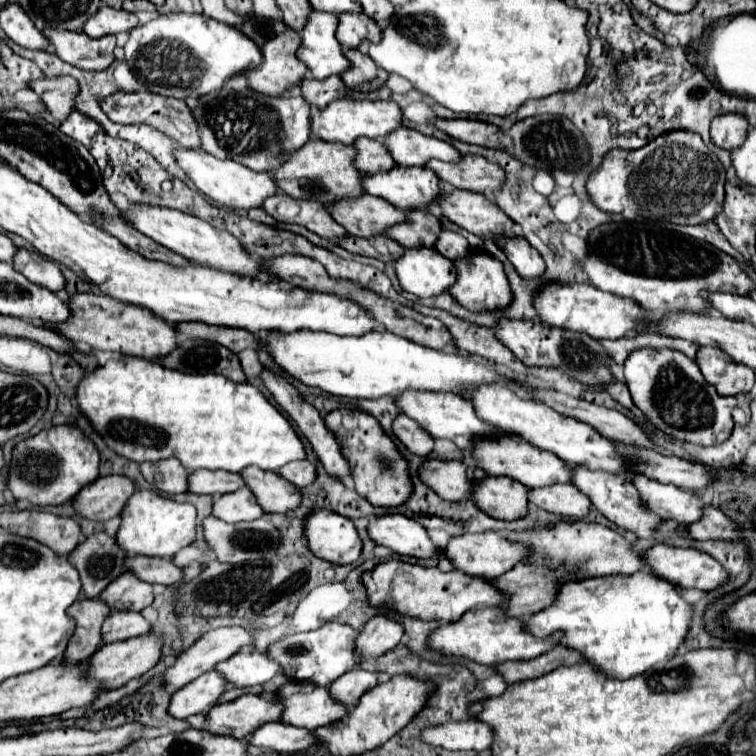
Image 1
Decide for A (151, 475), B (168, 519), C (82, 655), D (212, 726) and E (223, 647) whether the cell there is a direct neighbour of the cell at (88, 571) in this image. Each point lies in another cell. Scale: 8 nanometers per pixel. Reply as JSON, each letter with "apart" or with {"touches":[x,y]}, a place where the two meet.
{"A":"apart","B":{"touches":[119,545]},"C":{"touches":[89,597]},"D":"apart","E":"apart"}

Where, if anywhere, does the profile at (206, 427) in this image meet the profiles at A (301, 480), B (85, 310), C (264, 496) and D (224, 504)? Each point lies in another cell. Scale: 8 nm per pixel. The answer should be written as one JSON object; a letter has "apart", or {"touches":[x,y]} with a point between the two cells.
{"A":{"touches":[289,462]},"B":{"touches":[140,356]},"C":{"touches":[259,467]},"D":"apart"}

